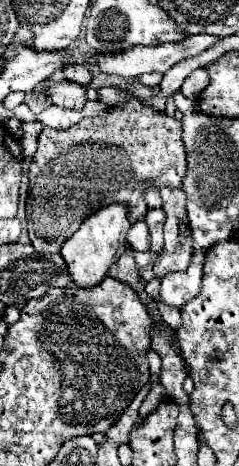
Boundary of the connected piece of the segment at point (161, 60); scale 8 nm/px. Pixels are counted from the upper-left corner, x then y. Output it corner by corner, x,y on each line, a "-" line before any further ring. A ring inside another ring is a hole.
191,35
185,43
161,43
161,47
133,47
125,55
97,55
89,63
97,63
103,73
121,77
139,77
143,73
167,73
181,59
199,55
217,41
213,35

